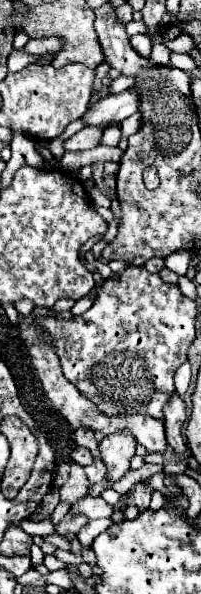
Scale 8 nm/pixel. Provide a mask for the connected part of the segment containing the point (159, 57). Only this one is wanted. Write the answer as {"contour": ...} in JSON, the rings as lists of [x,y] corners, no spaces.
{"contour":[[[153,39],[153,53],[151,53],[151,65],[169,65],[169,49]]]}

